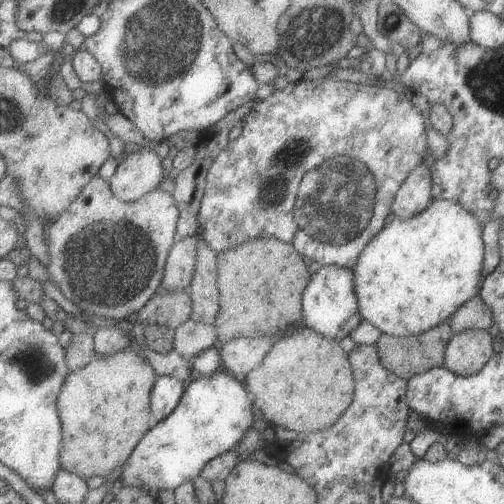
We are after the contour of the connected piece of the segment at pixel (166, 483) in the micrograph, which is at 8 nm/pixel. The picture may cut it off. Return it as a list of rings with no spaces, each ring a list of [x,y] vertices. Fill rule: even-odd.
[[[222,369],[213,375],[203,376],[189,383],[179,406],[171,416],[153,426],[131,454],[120,475],[123,487],[139,486],[155,496],[162,490],[175,492],[184,482],[189,482],[189,479],[194,481],[197,477],[201,477],[207,462],[236,449],[237,444],[245,438],[245,434],[253,428],[255,422],[253,396],[241,380],[235,374]]]

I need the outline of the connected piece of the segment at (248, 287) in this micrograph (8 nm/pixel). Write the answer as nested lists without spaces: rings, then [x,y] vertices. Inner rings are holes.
[[[259,238],[219,254],[220,311],[216,321],[221,343],[239,337],[291,335],[304,324],[303,295],[311,272],[293,244]]]

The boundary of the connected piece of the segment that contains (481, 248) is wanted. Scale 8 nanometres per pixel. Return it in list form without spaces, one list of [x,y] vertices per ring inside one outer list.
[[[433,200],[425,212],[409,220],[391,217],[387,226],[363,250],[354,268],[355,290],[364,320],[393,337],[423,334],[449,322],[463,304],[480,294],[485,276],[485,251],[484,224],[455,201]]]

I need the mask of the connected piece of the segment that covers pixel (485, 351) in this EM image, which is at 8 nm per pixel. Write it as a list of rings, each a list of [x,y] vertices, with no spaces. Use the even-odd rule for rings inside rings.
[[[487,329],[459,332],[452,335],[447,346],[445,367],[455,374],[468,377],[479,374],[495,354],[493,336]]]

